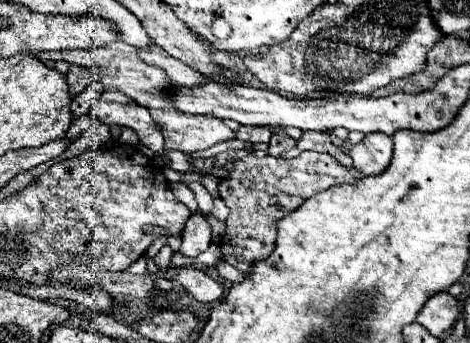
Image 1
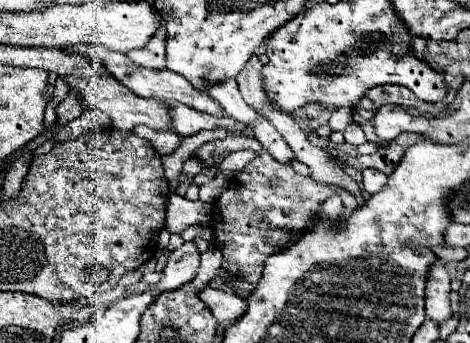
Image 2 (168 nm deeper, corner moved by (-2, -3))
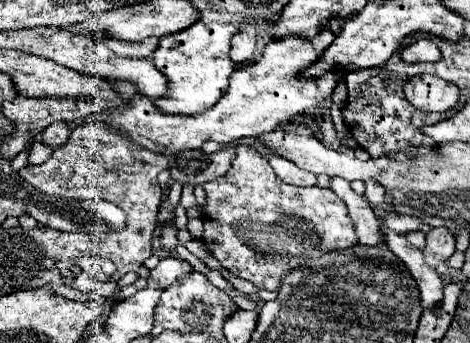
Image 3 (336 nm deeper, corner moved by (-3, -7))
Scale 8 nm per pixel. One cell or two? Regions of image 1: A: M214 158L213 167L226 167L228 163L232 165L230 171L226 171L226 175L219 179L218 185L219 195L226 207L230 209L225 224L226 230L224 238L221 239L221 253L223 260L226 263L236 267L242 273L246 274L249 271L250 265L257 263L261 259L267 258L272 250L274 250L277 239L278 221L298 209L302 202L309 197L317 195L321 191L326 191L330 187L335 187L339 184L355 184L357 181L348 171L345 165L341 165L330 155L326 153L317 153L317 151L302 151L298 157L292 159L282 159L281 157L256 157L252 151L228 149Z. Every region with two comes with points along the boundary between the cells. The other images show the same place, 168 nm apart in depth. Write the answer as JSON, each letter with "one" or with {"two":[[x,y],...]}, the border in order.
{"A":"one"}

